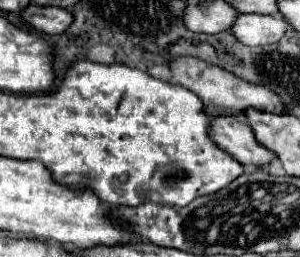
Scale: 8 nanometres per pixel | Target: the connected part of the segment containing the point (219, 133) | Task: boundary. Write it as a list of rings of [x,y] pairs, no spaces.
[[[240,113],[240,115],[218,115],[218,117],[214,117],[212,121],[210,121],[210,139],[222,149],[222,151],[226,151],[226,153],[230,153],[236,161],[240,161],[242,165],[254,165],[254,167],[264,167],[264,165],[268,165],[272,159],[274,159],[274,153],[272,151],[268,151],[268,149],[264,149],[258,141],[256,141],[256,137],[254,137],[254,133],[252,133],[252,129],[250,129],[250,125],[248,125],[248,121],[246,121],[246,117]]]

